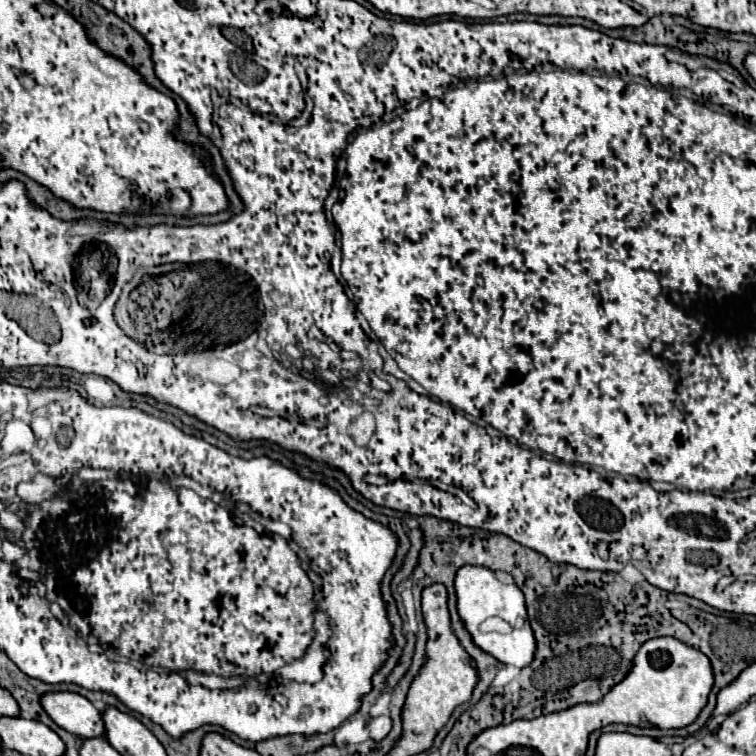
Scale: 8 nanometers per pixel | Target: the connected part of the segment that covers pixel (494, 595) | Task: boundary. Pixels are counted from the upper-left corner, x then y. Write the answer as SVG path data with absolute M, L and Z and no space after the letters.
M482 566L460 568L454 586L458 596L458 614L464 620L468 632L472 634L476 646L492 654L502 664L516 668L528 666L534 660L536 638L528 622L526 600L522 590L516 584L502 584L492 570Z

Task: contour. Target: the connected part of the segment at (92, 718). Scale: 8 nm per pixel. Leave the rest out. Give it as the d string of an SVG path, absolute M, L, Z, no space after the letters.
M52 692L42 696L48 716L66 732L78 738L102 738L106 726L102 714L92 706L90 700L74 692Z

